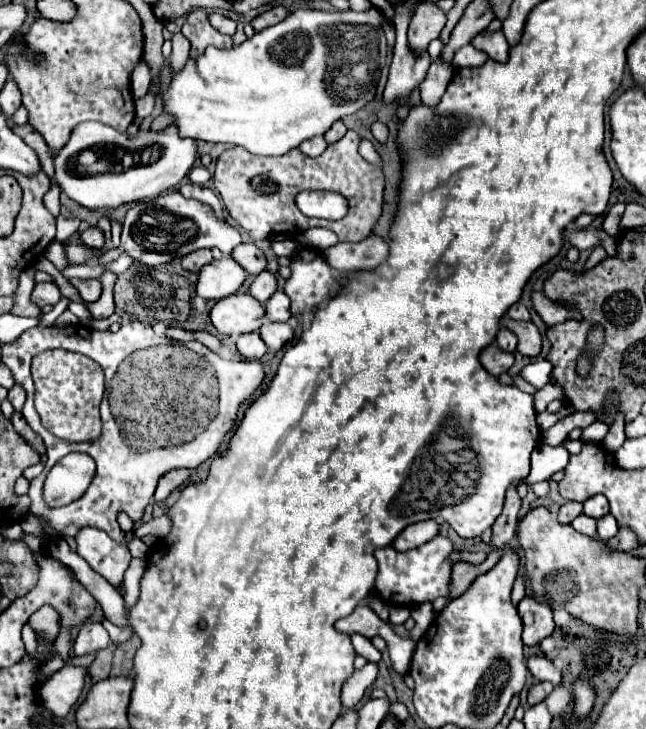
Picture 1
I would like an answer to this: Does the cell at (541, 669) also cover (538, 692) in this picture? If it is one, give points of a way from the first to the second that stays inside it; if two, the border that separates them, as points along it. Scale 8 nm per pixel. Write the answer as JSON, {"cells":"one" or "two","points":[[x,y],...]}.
{"cells":"two","points":[[539,681],[552,682],[556,687]]}

